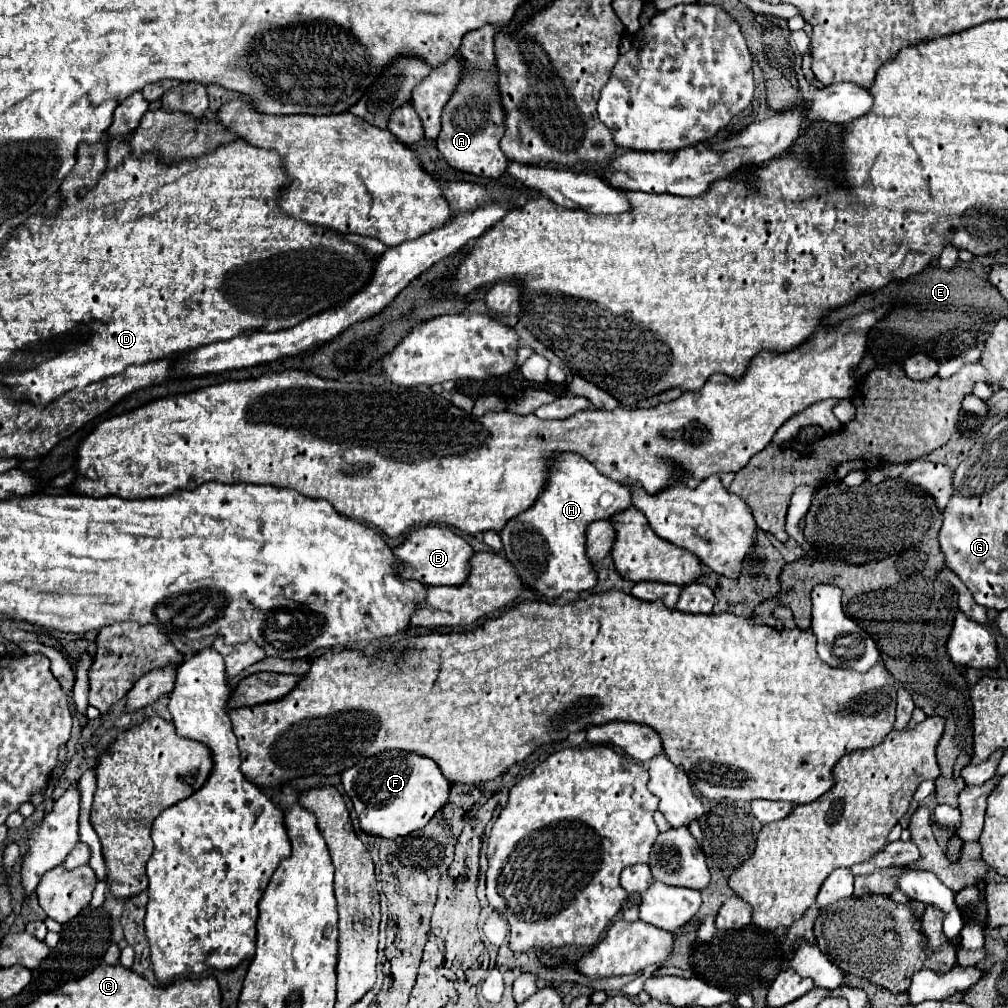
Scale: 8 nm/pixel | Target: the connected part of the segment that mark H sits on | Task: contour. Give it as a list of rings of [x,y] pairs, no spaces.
[[[562,453],[550,465],[554,465],[554,467],[550,469],[550,479],[548,479],[548,485],[546,485],[542,497],[538,497],[538,501],[528,511],[510,519],[506,523],[506,527],[502,529],[500,537],[502,537],[502,545],[504,545],[504,555],[514,565],[514,571],[516,571],[518,579],[522,581],[522,585],[526,589],[538,593],[540,597],[558,599],[566,591],[584,593],[584,591],[592,591],[596,587],[598,575],[586,555],[586,529],[592,521],[608,519],[620,511],[626,511],[628,507],[632,507],[632,493],[630,493],[630,489],[604,477],[590,461],[586,461],[584,457],[580,457],[576,453]]]

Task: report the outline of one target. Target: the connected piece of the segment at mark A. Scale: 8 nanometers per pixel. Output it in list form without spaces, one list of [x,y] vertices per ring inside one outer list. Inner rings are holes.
[[[484,25],[482,29],[470,31],[462,39],[460,61],[464,67],[464,79],[456,85],[450,101],[442,109],[442,131],[436,137],[436,147],[446,159],[446,163],[462,173],[498,179],[506,173],[508,157],[500,149],[500,139],[504,137],[504,109],[500,101],[500,85],[498,69],[494,59],[494,35],[496,29],[492,25]]]

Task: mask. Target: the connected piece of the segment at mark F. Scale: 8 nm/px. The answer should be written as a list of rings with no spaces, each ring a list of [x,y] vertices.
[[[378,753],[358,761],[342,775],[342,785],[360,817],[360,827],[368,835],[398,839],[422,829],[440,807],[446,807],[452,781],[446,781],[440,767],[418,753]]]

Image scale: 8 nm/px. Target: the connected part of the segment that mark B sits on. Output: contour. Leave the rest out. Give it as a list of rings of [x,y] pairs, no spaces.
[[[428,525],[416,527],[402,545],[392,549],[398,557],[398,571],[406,577],[414,577],[424,585],[460,585],[468,577],[468,561],[472,557],[472,547],[450,527]]]

